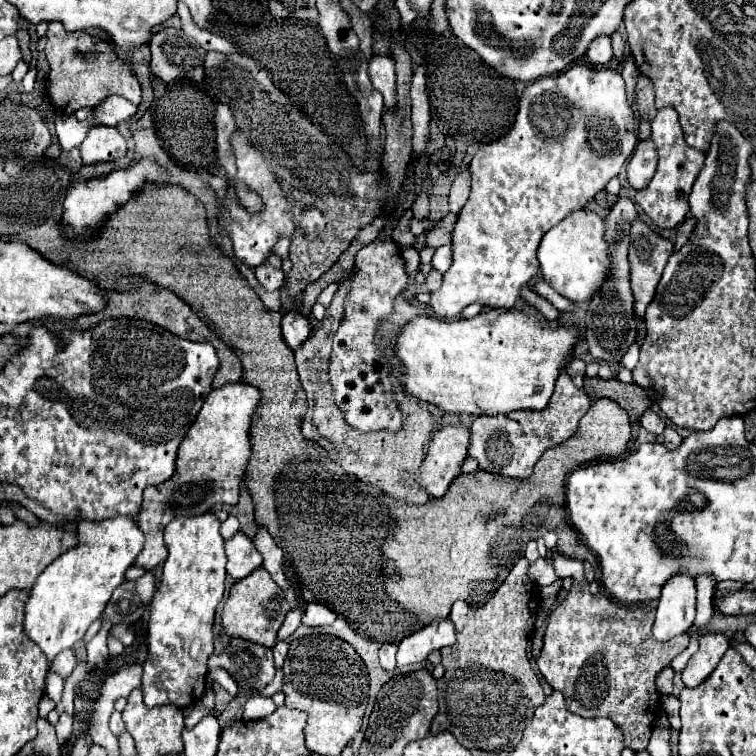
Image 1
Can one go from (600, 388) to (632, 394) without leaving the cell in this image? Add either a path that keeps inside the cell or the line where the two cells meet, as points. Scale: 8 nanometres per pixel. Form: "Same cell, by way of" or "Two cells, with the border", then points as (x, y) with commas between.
Same cell, by way of (616, 387)

